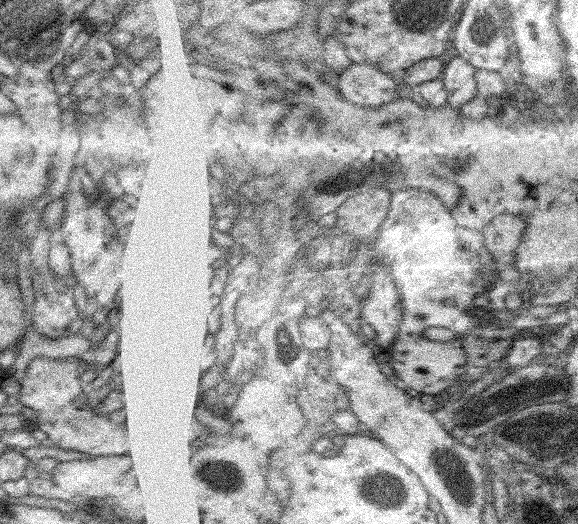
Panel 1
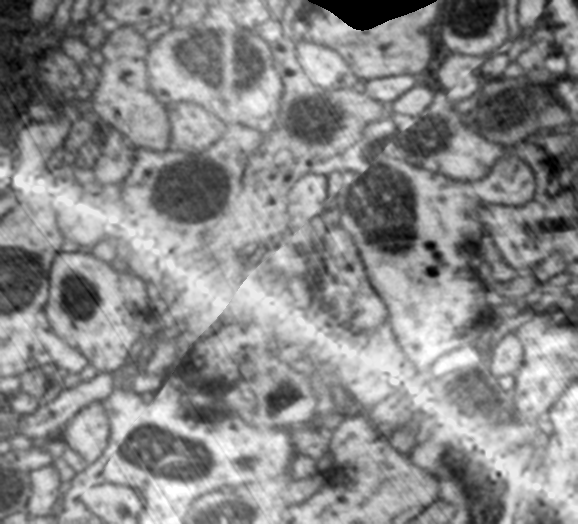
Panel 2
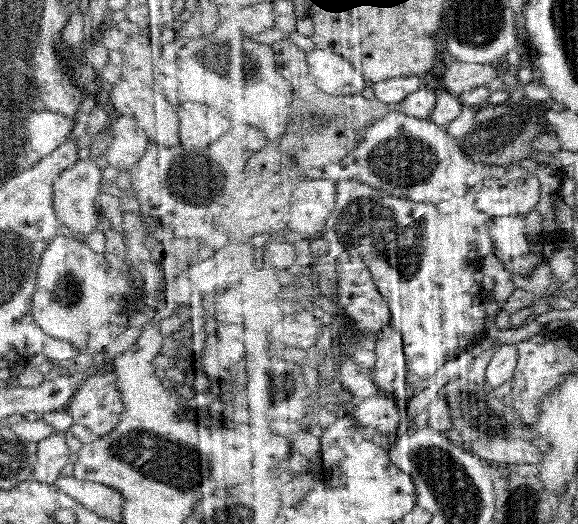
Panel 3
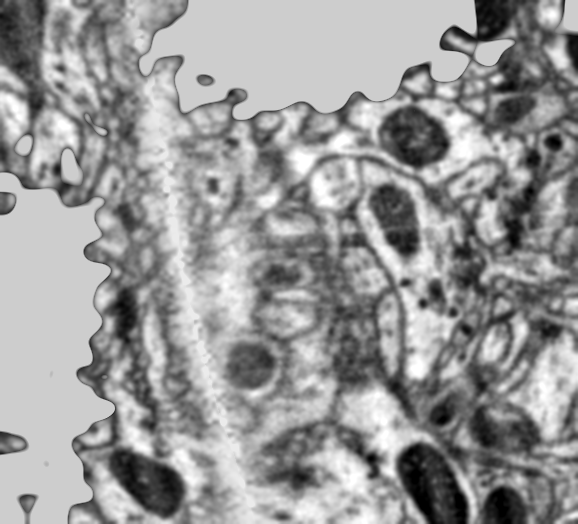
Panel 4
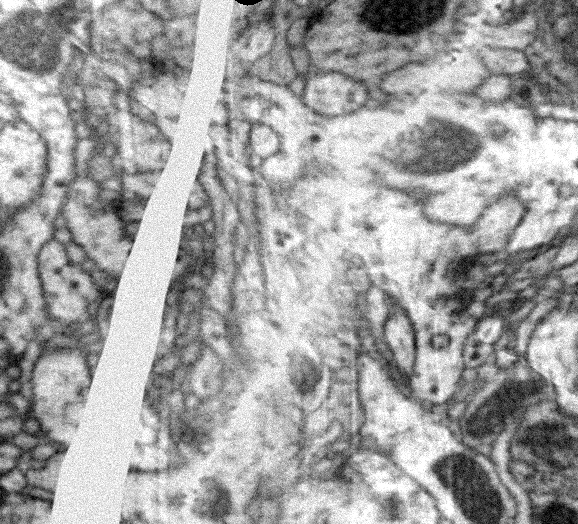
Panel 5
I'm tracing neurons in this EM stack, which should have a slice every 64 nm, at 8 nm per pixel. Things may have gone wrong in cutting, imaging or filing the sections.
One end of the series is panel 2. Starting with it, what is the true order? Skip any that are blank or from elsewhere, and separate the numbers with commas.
2, 3, 4, 5, 1

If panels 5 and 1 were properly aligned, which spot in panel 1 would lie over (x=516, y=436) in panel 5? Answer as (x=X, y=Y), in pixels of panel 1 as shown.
(x=503, y=431)

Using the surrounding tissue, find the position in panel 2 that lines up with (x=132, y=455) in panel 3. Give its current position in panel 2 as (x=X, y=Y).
(x=141, y=455)

